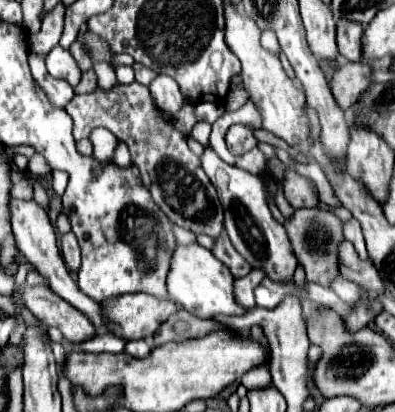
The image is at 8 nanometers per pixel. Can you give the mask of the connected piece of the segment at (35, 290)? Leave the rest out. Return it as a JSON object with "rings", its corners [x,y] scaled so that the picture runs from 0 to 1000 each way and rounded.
{"rings":[[[61,692],[56,726],[91,774],[101,774],[116,794],[152,799],[172,833],[197,837],[243,813],[243,794],[208,755],[177,745],[177,735],[111,692]]]}

